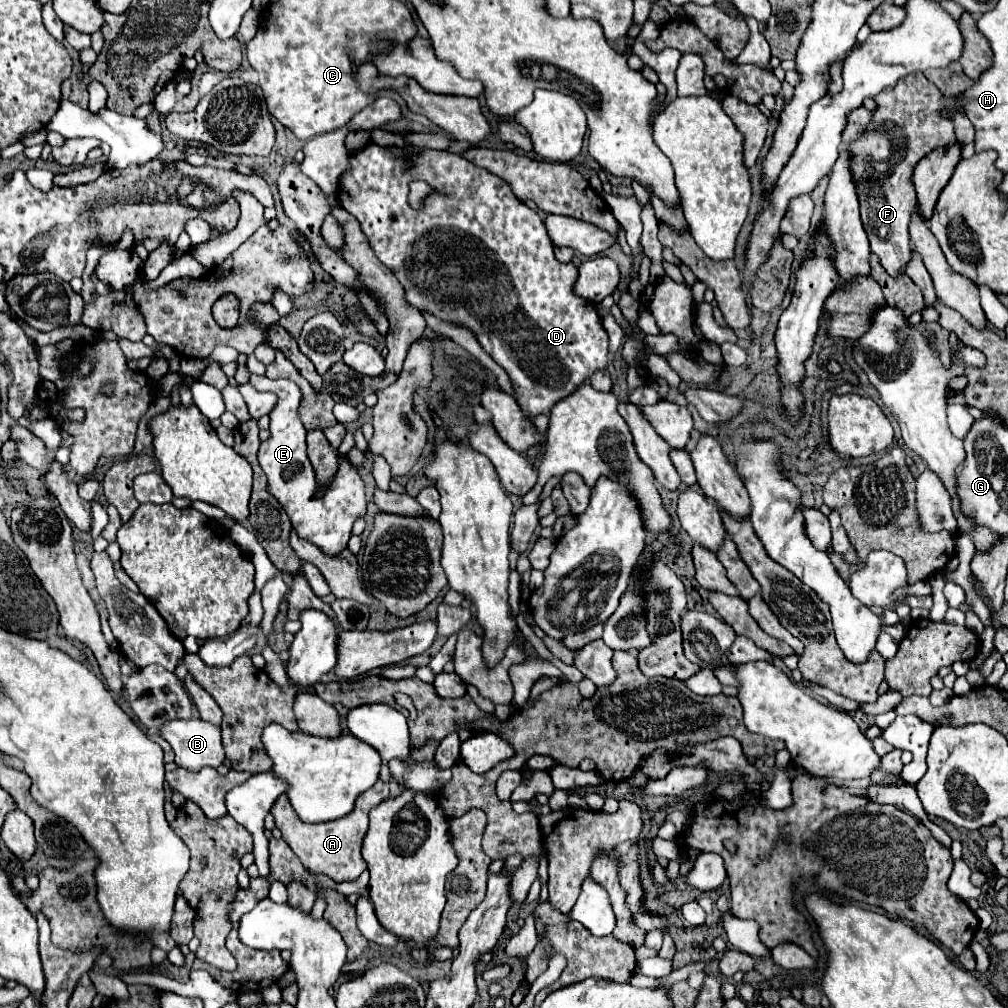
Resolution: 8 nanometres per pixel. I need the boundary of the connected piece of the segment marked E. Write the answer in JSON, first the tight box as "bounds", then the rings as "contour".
{"bounds":[249,375,367,555],"contour":[[[251,375],[249,383],[257,391],[271,391],[277,395],[277,403],[269,413],[271,437],[265,443],[261,443],[261,447],[259,447],[259,463],[267,475],[269,491],[277,497],[277,501],[289,515],[299,537],[309,539],[319,549],[323,549],[323,553],[327,553],[327,555],[341,553],[347,547],[353,523],[365,515],[367,501],[365,501],[365,489],[363,489],[361,477],[349,465],[349,461],[345,457],[341,457],[339,471],[337,471],[333,483],[329,485],[329,491],[325,493],[325,497],[315,499],[313,495],[317,489],[317,481],[315,481],[313,467],[307,459],[307,445],[305,445],[307,431],[297,415],[301,391],[289,379],[269,379],[263,375]]]}

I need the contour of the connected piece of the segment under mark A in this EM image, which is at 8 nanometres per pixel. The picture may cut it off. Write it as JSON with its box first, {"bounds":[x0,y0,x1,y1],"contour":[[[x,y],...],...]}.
{"bounds":[271,781,391,883],"contour":[[[377,781],[371,789],[361,793],[361,797],[355,803],[353,813],[349,813],[347,817],[327,821],[327,823],[301,823],[301,819],[293,813],[287,795],[281,795],[271,807],[271,815],[275,819],[275,827],[281,829],[283,839],[289,843],[289,847],[297,853],[297,857],[305,863],[305,867],[311,873],[323,873],[331,877],[335,883],[343,883],[343,881],[357,879],[367,869],[361,857],[361,843],[369,829],[369,811],[389,797],[391,797],[389,785]]]}

